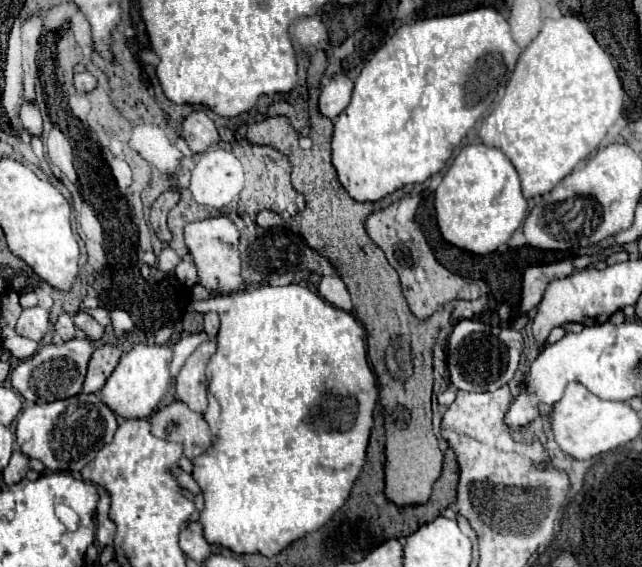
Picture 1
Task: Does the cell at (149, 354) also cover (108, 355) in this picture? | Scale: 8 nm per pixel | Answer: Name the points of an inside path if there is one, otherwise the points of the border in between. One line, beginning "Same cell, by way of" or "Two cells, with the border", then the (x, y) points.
Two cells, with the border (99, 394), (102, 387), (108, 382), (108, 377), (116, 370), (124, 350)

